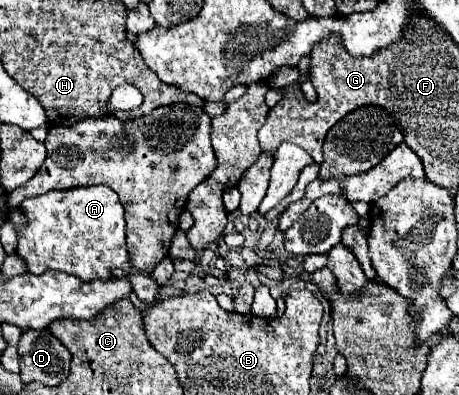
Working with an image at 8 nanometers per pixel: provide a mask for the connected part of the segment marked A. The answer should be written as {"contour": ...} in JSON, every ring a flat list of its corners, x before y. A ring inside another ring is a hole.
{"contour":[[86,186,70,188,70,190,50,190,46,194,24,200,18,210,26,218,26,226,18,232,18,248,16,254,28,264,28,272,42,274,46,270,62,270,80,280,108,280,114,268,130,270,126,240,124,240,124,208,118,196,106,186]]}

